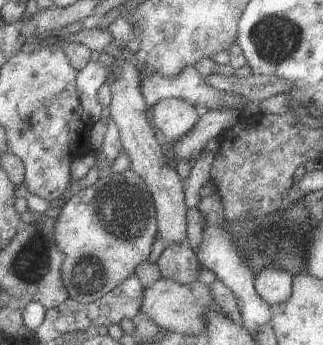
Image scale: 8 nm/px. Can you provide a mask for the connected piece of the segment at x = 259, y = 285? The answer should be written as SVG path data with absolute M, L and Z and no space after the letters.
M262 268L255 273L254 288L258 296L270 306L282 304L292 296L293 276L282 268Z

